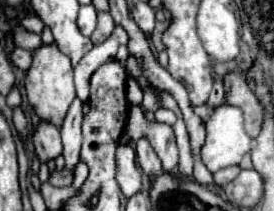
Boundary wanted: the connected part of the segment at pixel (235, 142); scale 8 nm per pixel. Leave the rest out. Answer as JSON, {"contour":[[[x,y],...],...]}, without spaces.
{"contour":[[[219,105],[205,121],[207,137],[201,147],[201,159],[211,173],[239,165],[241,157],[251,149],[251,137],[243,129],[243,113],[231,105]]]}

